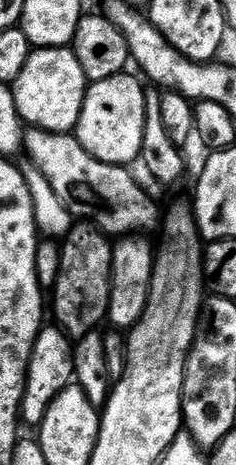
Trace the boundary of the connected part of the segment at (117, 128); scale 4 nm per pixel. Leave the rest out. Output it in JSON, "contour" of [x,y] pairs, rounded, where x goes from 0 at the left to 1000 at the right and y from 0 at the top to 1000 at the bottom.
{"contour":[[[572,159],[564,161],[487,161],[449,166],[449,174],[386,181],[314,284],[394,338],[415,346],[479,351],[492,359],[542,359],[559,348],[581,348],[602,320],[602,286],[619,269],[619,187]]]}

